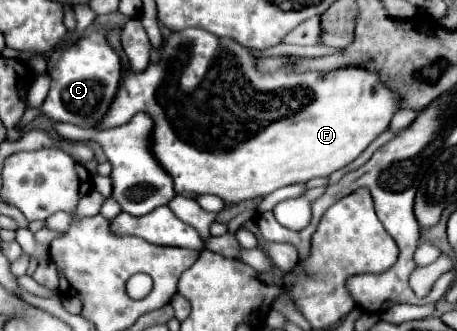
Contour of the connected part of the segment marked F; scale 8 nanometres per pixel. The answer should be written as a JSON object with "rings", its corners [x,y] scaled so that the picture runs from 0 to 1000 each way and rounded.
{"rings":[[[403,88],[403,94],[389,94],[389,100],[376,100],[363,124],[359,124],[359,142],[354,142],[354,184],[350,190],[328,190],[311,221],[293,221],[284,215],[267,251],[263,251],[263,269],[236,329],[236,353],[228,353],[228,366],[214,378],[219,390],[236,390],[236,384],[254,384],[254,378],[267,378],[276,366],[289,360],[293,341],[302,335],[319,335],[333,347],[337,360],[337,414],[333,414],[333,450],[337,450],[337,468],[341,480],[350,486],[350,498],[376,523],[376,541],[381,541],[381,571],[385,583],[398,583],[398,577],[416,577],[416,583],[438,583],[438,589],[451,589],[451,583],[464,583],[464,589],[477,589],[486,607],[499,607],[499,613],[525,613],[525,607],[538,607],[538,601],[556,601],[556,595],[578,595],[613,565],[626,565],[626,559],[639,559],[639,553],[656,553],[656,547],[674,547],[674,541],[687,541],[687,535],[713,535],[748,505],[757,505],[766,486],[775,486],[805,438],[810,426],[818,426],[836,396],[845,396],[858,347],[875,329],[871,323],[871,299],[867,299],[867,281],[853,275],[845,257],[836,257],[827,245],[827,233],[801,208],[788,208],[788,202],[761,202],[761,208],[740,208],[740,215],[726,215],[726,221],[713,221],[713,227],[700,227],[700,221],[661,221],[661,227],[648,227],[648,221],[626,221],[630,208],[613,208],[604,221],[591,221],[591,227],[569,227],[560,208],[556,208],[556,172],[547,166],[543,148],[534,148],[530,136],[521,136],[516,124],[508,118],[495,118],[495,112],[468,112],[464,100],[455,94],[442,94],[442,88]]]}

